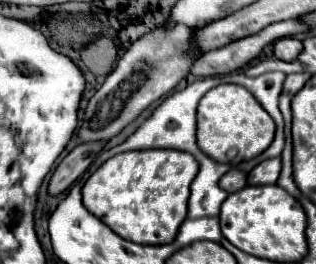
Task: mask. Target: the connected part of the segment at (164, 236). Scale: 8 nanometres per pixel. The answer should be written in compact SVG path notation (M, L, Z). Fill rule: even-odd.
M145 149L145 151L129 151L119 153L107 159L83 185L83 205L99 217L105 225L109 225L119 237L125 237L133 243L143 245L165 245L175 239L179 225L187 217L187 199L189 185L199 171L199 163L191 153L177 149Z

